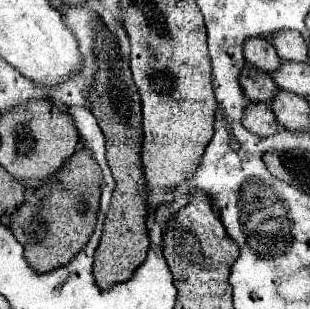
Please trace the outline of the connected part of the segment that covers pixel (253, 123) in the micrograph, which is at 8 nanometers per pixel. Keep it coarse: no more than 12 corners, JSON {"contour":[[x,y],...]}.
{"contour":[[248,104],[242,124],[256,136],[280,130],[268,104]]}

